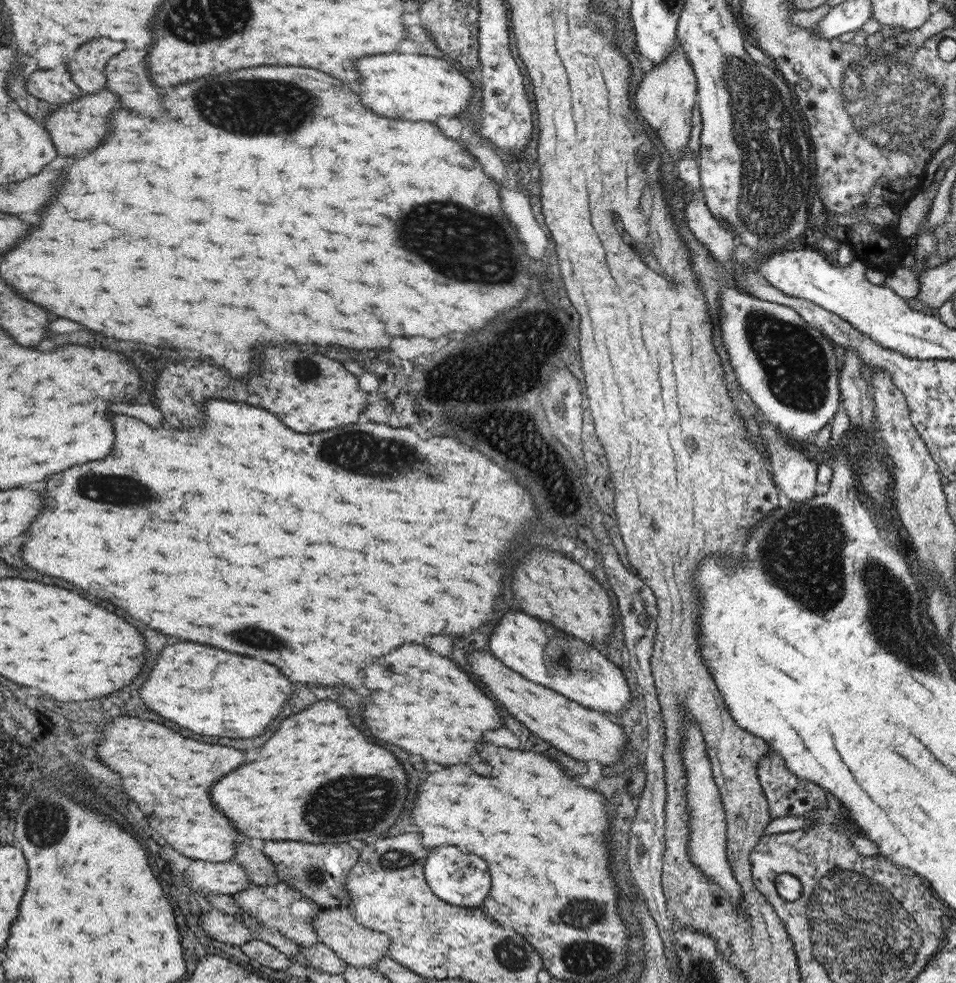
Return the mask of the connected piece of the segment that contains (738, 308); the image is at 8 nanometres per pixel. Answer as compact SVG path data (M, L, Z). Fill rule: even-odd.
M731 285L721 288L721 296L720 337L739 386L744 390L743 394L748 394L747 401L753 402L774 426L795 440L796 446L800 448L808 436L821 431L828 420L834 418L842 404L834 343L821 331L810 327L793 308L740 293Z

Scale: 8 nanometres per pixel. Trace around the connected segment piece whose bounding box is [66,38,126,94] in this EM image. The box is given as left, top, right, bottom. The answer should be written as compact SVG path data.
M98 38L84 44L80 52L71 56L66 64L74 84L87 94L104 89L107 83L106 63L124 48L124 42L114 42L108 38Z

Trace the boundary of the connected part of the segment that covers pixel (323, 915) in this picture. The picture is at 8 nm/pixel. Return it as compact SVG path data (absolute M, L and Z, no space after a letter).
M350 908L322 909L313 921L314 932L317 932L319 942L324 943L340 955L349 965L360 967L374 967L379 960L389 954L391 938L376 932L373 929L365 928L360 924Z

